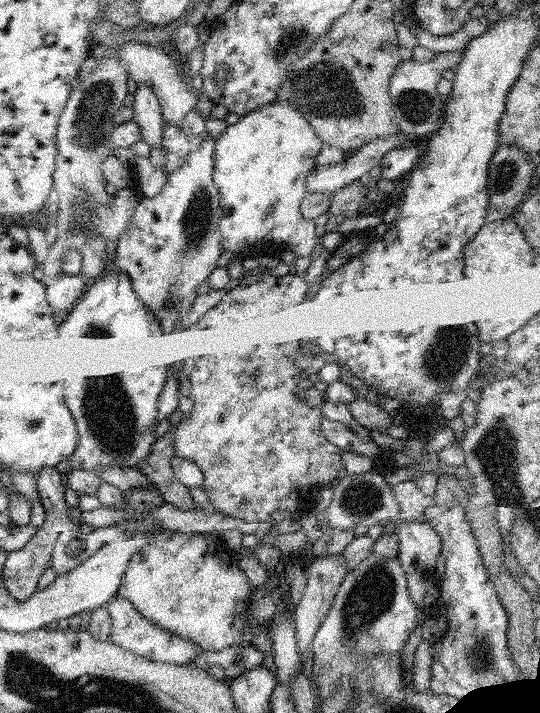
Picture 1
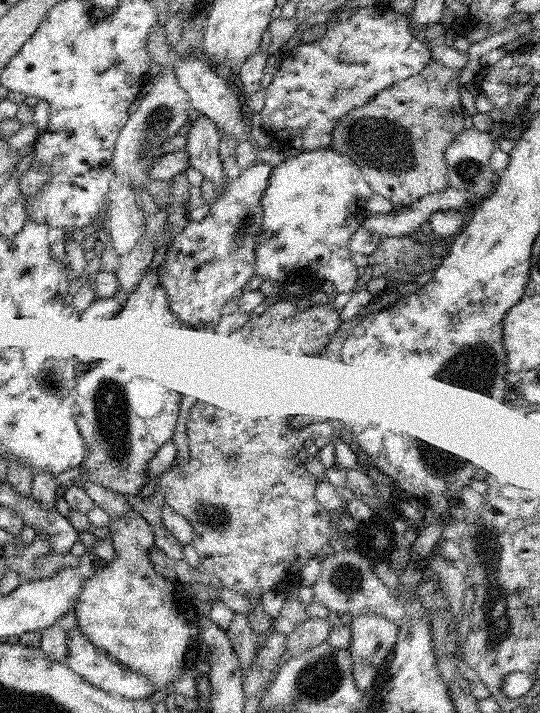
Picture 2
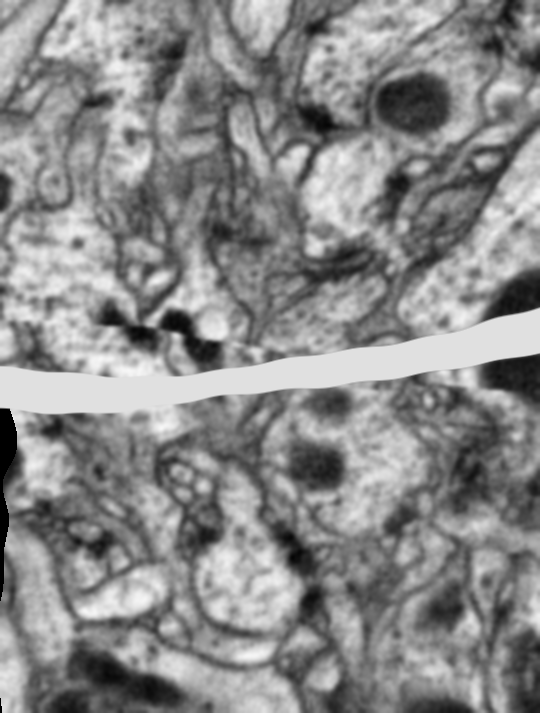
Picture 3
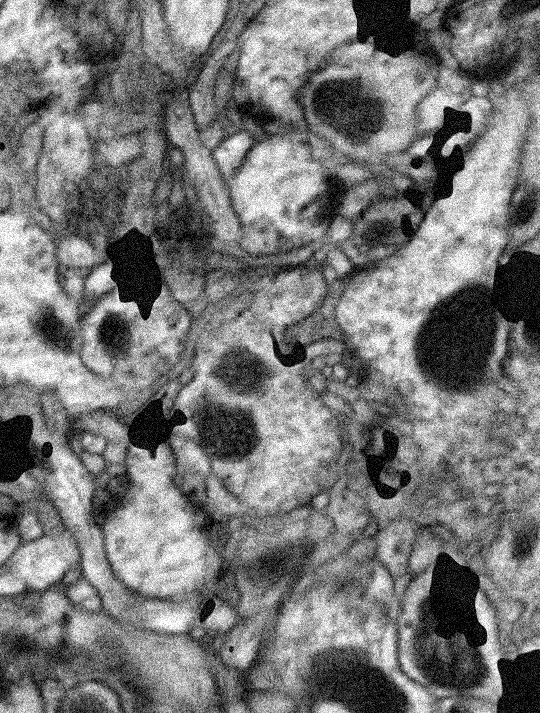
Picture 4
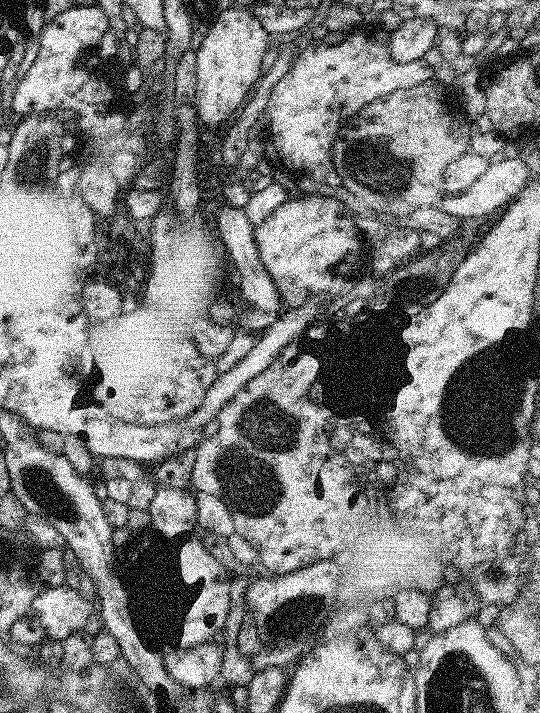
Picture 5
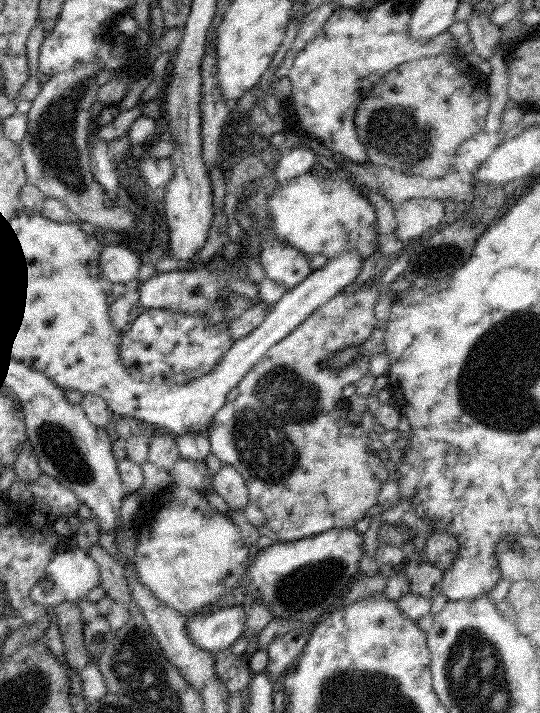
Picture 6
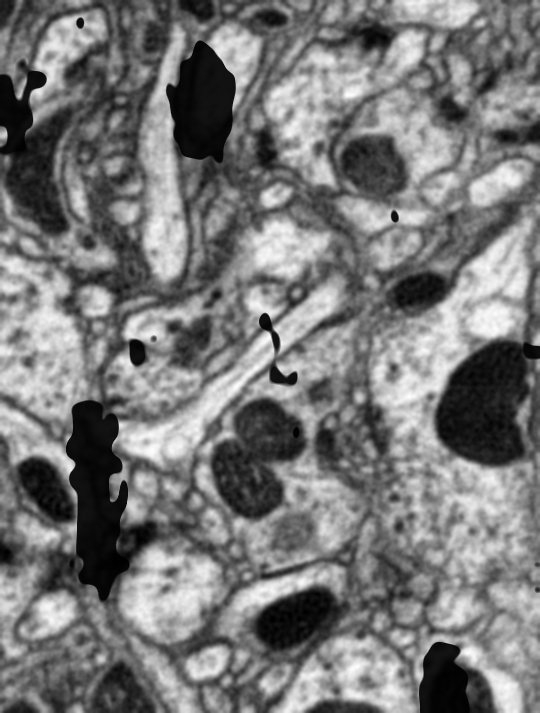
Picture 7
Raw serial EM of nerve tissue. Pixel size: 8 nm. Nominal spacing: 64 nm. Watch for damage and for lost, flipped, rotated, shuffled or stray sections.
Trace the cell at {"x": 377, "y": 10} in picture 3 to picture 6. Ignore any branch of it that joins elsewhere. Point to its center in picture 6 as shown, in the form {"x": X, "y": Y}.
{"x": 330, "y": 79}

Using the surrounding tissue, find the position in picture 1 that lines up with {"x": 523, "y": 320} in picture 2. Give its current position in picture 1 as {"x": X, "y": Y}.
{"x": 487, "y": 247}

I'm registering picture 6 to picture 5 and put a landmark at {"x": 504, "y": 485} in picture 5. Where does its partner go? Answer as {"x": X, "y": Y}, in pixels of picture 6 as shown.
{"x": 522, "y": 456}

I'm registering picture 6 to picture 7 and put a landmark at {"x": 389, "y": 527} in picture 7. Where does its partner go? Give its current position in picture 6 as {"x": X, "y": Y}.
{"x": 406, "y": 496}

